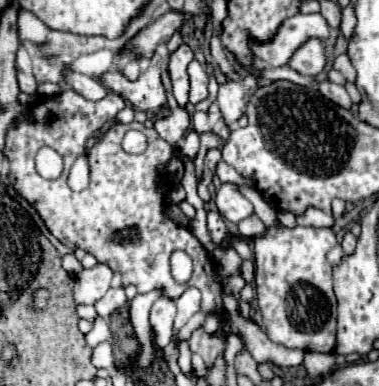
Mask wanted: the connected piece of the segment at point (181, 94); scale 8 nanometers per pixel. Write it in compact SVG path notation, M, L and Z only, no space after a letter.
M181 45L177 51L169 53L169 77L173 83L173 97L179 107L187 107L187 95L189 95L189 75L187 65L193 59L193 51L189 45Z

